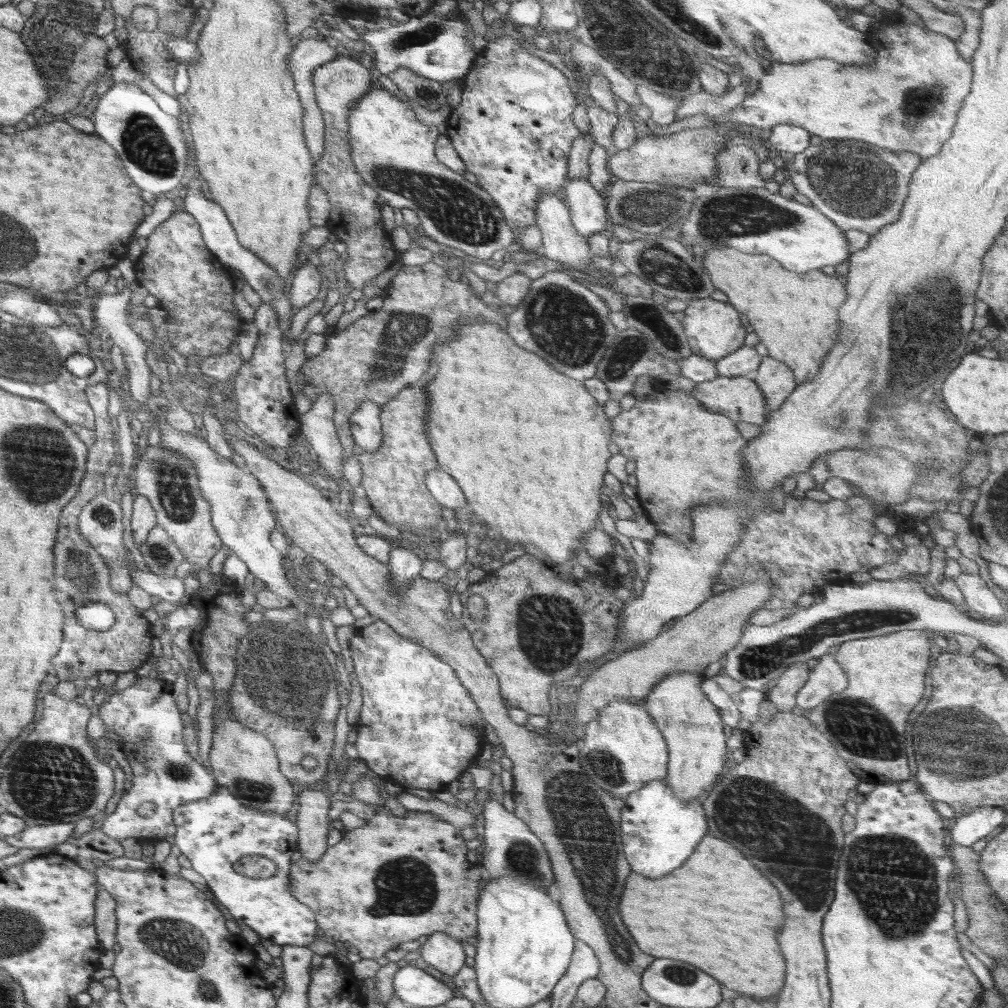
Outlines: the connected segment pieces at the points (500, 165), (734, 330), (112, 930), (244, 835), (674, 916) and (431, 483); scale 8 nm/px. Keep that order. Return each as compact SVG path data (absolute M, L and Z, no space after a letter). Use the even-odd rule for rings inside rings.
M507 32L503 35L499 35L498 38L488 43L487 46L479 51L478 56L474 58L474 64L470 67L470 70L462 77L463 88L461 102L454 108L446 122L446 135L450 139L454 150L458 153L458 156L463 160L465 168L470 171L477 178L477 184L484 190L488 191L488 194L493 198L497 208L502 211L503 217L506 219L508 226L516 233L521 233L528 226L536 225L536 207L537 200L543 190L547 192L554 192L556 194L562 194L564 186L567 180L567 168L568 159L567 154L570 152L572 143L575 138L578 138L582 133L574 125L571 118L574 109L580 102L578 98L572 93L568 79L564 76L562 71L556 69L552 64L548 63L542 58L534 56L529 50L526 50L523 46L523 42L513 33ZM552 148L560 148L565 155L560 159L555 158L550 150Z
M712 297L692 299L687 302L687 305L681 323L686 336L689 338L693 354L698 354L711 361L717 361L744 346L744 337L747 332L740 323L739 312L732 305L716 301Z
M101 886L95 900L95 929L98 941L107 950L112 950L117 943L117 901Z
M224 787L218 792L213 792L208 798L178 806L173 810L173 821L177 830L174 846L190 860L192 869L205 878L210 894L228 910L228 916L257 932L260 938L269 939L281 947L284 945L308 946L321 935L313 910L296 900L287 886L289 868L292 865L290 857L298 851L299 847L297 823L291 822L278 813L263 813L254 810L253 807L247 807L235 795L224 790ZM256 854L265 856L277 864L277 873L266 881L249 881L233 869L233 865L242 856L250 857Z
M704 836L702 842L696 846L694 854L678 868L674 870L674 874L668 874L666 878L658 878L658 880L652 880L652 878L642 878L640 874L630 874L630 878L626 880L624 884L624 892L622 892L622 898L620 898L620 914L622 914L622 922L626 924L628 932L632 934L632 938L636 940L638 948L650 956L658 956L658 958L676 958L676 960L684 960L684 962L690 962L694 966L698 966L700 970L704 970L706 974L710 974L712 978L720 980L726 988L730 990L736 990L736 993L740 995L749 995L752 998L772 999L778 995L778 992L782 990L785 985L785 971L786 964L780 948L778 948L778 942L776 942L776 930L784 924L784 914L782 914L782 906L780 906L780 894L778 890L766 882L766 878L732 846L728 846L726 842L714 838L714 836Z
M442 470L430 471L425 478L425 486L441 506L458 508L466 504L466 498L464 498L458 482L454 482L454 478L450 478Z

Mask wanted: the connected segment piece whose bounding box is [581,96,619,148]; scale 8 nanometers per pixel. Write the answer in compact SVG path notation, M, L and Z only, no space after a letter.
M588 96L586 99L581 97L581 101L587 104L586 113L590 119L590 130L588 133L594 139L596 144L610 148L612 146L612 133L618 123L619 113L606 112L602 110L601 106L598 106L593 102L592 98Z

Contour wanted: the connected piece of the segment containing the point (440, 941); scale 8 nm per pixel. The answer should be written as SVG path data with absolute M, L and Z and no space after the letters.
M430 934L420 949L420 958L438 973L454 977L465 966L467 956L460 940L451 938L448 934Z

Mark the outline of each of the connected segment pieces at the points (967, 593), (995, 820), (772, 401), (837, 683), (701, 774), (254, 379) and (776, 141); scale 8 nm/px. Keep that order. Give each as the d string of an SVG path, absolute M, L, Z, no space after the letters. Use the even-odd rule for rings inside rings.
M962 573L955 581L965 599L965 609L970 613L996 623L1007 616L1006 608L979 574Z
M977 806L970 810L970 812L959 815L955 818L954 827L950 830L951 842L961 844L965 847L971 847L974 842L985 838L990 832L992 833L1000 830L1004 820L1004 812L1005 809L1003 807Z
M770 355L762 357L752 379L762 391L768 411L776 410L797 387L792 369Z
M831 652L812 663L805 685L796 693L795 703L807 712L822 704L829 696L842 692L847 686L845 672Z
M695 672L666 675L642 702L668 747L666 782L681 801L698 800L704 788L718 782L730 755L726 751L725 724L719 708L708 700L701 689L703 679L702 673Z
M261 303L259 308L255 311L255 321L253 324L259 330L259 337L254 347L253 353L249 359L243 363L238 369L235 380L234 395L237 398L236 412L234 418L240 425L252 435L258 437L265 443L272 447L284 447L300 434L299 418L301 415L295 412L294 397L290 392L290 386L286 381L285 375L285 355L284 349L284 331L280 329L280 322L278 313L270 303Z
M782 124L770 129L772 134L766 144L778 152L792 152L797 155L810 145L811 133L800 126Z

